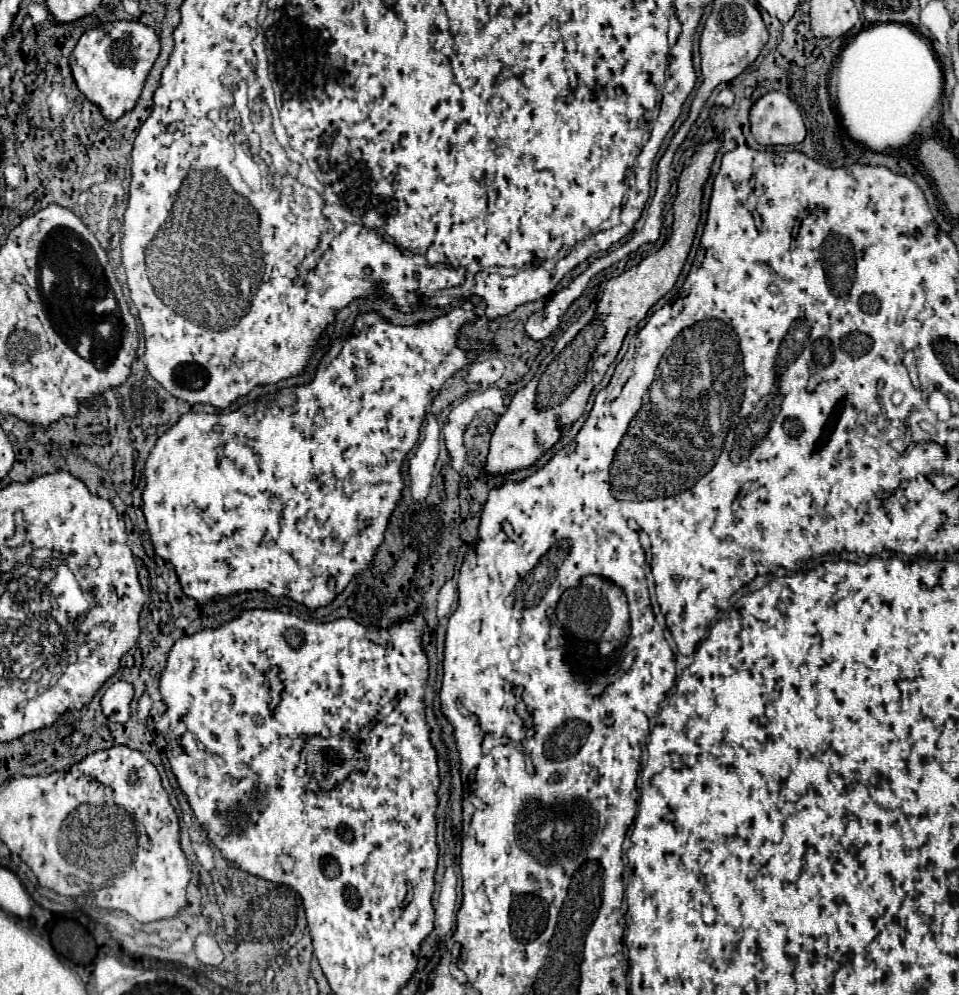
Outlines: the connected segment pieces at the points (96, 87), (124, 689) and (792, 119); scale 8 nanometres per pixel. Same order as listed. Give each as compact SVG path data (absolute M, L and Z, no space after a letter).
M116 21L116 23L106 23L102 27L90 29L86 31L78 45L74 47L72 55L70 55L70 69L72 69L72 77L76 81L76 87L82 91L82 95L94 103L100 113L104 115L104 119L108 121L118 121L126 111L132 111L136 101L140 99L144 81L148 71L152 69L156 57L160 51L160 41L156 41L156 33L152 27L146 27L138 21Z
M118 681L110 685L102 697L102 711L114 723L126 723L130 717L130 701L134 697L134 689L130 683Z
M780 91L766 93L752 105L750 125L760 145L796 145L806 137L798 107Z

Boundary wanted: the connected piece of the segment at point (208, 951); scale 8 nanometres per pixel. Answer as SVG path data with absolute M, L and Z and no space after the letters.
M198 935L194 949L196 949L196 957L200 959L200 963L208 967L218 967L224 961L224 953L220 945L210 935Z

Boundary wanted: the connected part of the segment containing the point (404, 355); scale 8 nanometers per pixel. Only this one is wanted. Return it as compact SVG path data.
M465 301L460 307L450 309L446 315L432 321L420 321L418 325L392 325L378 313L360 313L354 321L352 333L344 339L344 349L332 361L320 361L314 379L308 385L292 385L282 389L282 401L272 401L268 409L254 405L246 415L246 405L234 413L184 413L176 425L172 425L164 435L158 437L150 457L146 459L144 479L146 487L142 491L142 511L148 523L150 541L156 555L168 559L178 575L182 591L186 597L196 599L198 603L210 603L216 597L232 597L242 591L264 591L272 597L288 597L296 603L306 605L308 609L318 609L330 605L338 593L374 561L374 555L384 541L388 519L402 499L404 481L402 481L402 461L408 451L416 445L420 427L424 423L426 407L434 401L440 387L456 371L474 361L474 349L458 349L460 329L466 323L474 323L474 305Z

